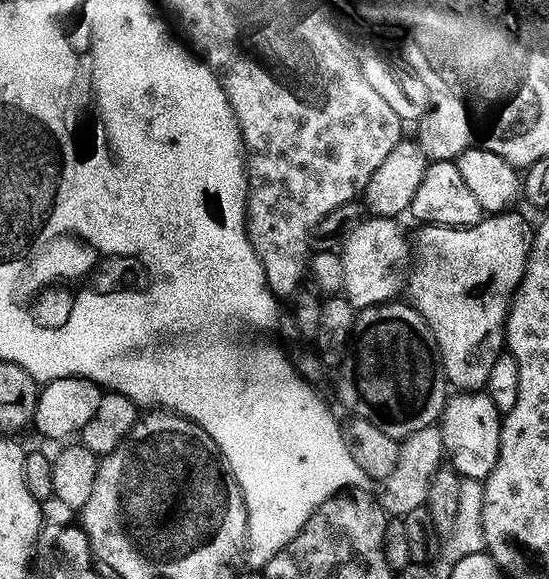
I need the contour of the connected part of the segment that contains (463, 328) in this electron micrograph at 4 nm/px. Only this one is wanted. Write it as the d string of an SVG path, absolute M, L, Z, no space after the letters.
M494 210L490 214L484 212L476 221L465 226L440 226L437 222L405 217L400 230L398 226L400 253L397 269L408 286L407 301L428 325L443 377L449 383L452 381L460 392L476 392L483 388L494 360L498 360L506 346L508 308L522 280L522 264L526 260L530 241L529 223L519 213L516 214L508 210Z

